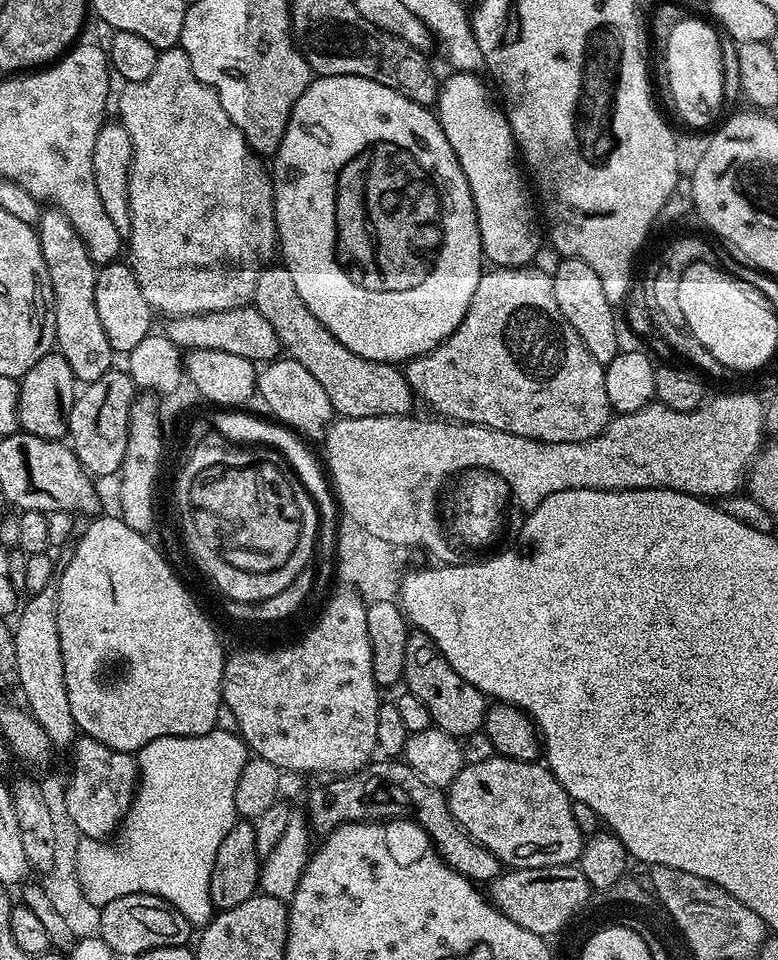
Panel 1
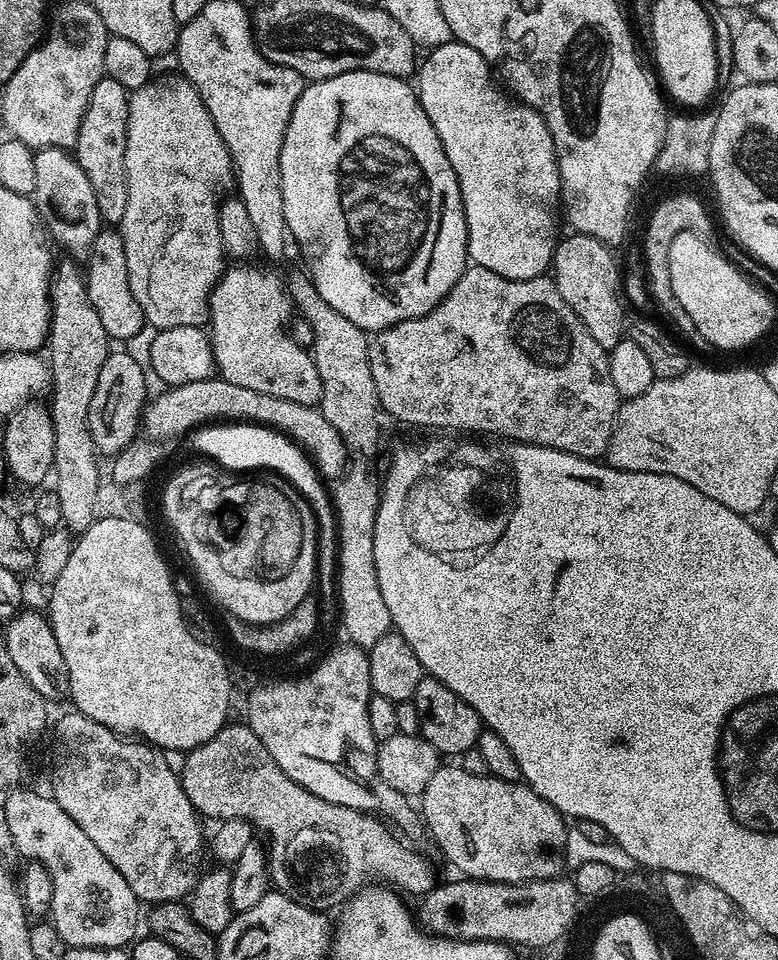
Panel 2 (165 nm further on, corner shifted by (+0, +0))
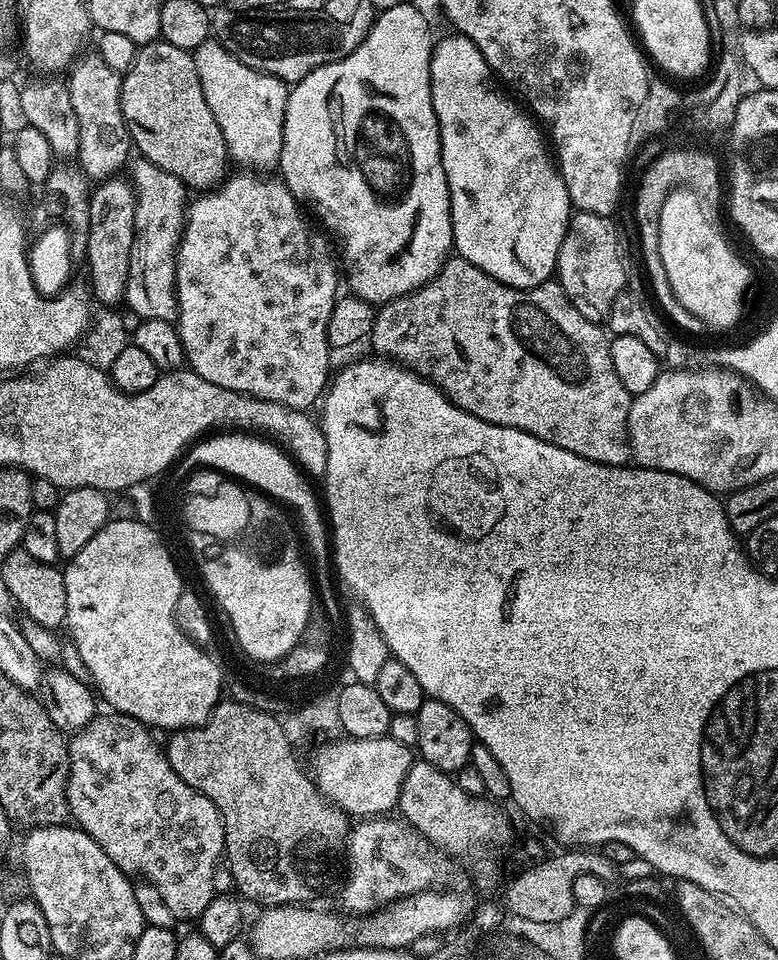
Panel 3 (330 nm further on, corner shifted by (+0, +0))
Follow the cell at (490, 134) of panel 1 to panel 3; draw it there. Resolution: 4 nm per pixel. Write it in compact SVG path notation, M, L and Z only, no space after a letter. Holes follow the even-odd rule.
M459 34L451 35L441 41L439 39L433 47L430 90L432 91L432 101L434 102L434 114L438 118L438 126L440 127L440 153L442 154L442 166L446 174L446 182L448 183L450 206L452 207L452 243L455 251L463 260L469 260L471 264L478 266L478 270L490 274L490 278L502 282L507 288L533 288L553 279L556 271L556 259L562 246L562 238L568 229L569 220L574 215L572 199L566 190L566 182L562 178L553 153L550 151L549 141L548 144L544 141L545 133L542 131L541 125L519 103L516 105L507 96L509 93L498 83L496 74L486 62L485 56L478 50L476 44L470 42L465 36Z

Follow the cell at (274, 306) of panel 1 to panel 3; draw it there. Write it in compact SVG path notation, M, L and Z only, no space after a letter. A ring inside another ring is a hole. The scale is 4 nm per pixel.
M156 41L154 43L143 45L138 51L130 71L123 73L120 81L120 101L122 102L122 114L124 121L128 127L128 132L132 136L132 143L135 151L139 153L143 159L154 162L154 166L158 166L162 170L172 172L184 184L185 188L195 190L197 193L204 194L209 190L219 189L224 184L226 177L229 175L230 157L228 155L228 147L226 146L226 138L222 138L222 130L218 126L218 122L214 122L214 114L210 114L210 106L206 106L206 94L202 94L202 82L198 82L198 70L195 55L182 50L178 46L172 46L164 41Z

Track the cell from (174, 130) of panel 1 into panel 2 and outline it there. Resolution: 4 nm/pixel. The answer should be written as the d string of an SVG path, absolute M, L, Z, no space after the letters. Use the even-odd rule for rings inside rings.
M183 75L168 76L165 80L153 78L146 86L135 89L128 98L128 129L126 130L126 214L122 214L118 231L122 242L126 246L126 270L130 274L130 290L134 290L134 298L138 298L138 306L142 306L144 318L147 323L156 329L169 328L170 326L201 327L208 319L208 299L212 297L214 286L220 281L226 271L226 253L222 234L218 230L218 195L216 184L231 185L234 180L232 156L228 147L222 142L222 134L214 126L214 118L210 118L210 110L202 102L198 90Z

